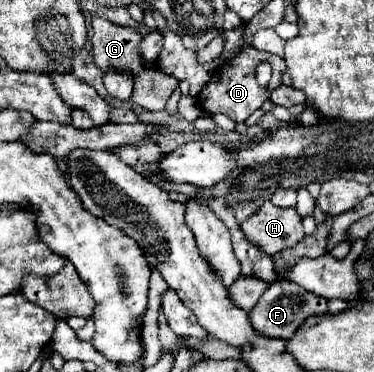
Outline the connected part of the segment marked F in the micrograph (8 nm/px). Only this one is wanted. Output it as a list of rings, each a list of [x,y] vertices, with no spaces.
[[[281,278],[275,284],[271,284],[269,290],[265,290],[265,294],[259,298],[257,306],[249,312],[249,322],[263,336],[289,340],[293,336],[295,328],[299,328],[299,324],[301,324],[303,318],[315,316],[315,314],[323,314],[323,312],[327,312],[327,300],[325,298],[309,294],[301,286],[297,286],[297,284]]]

